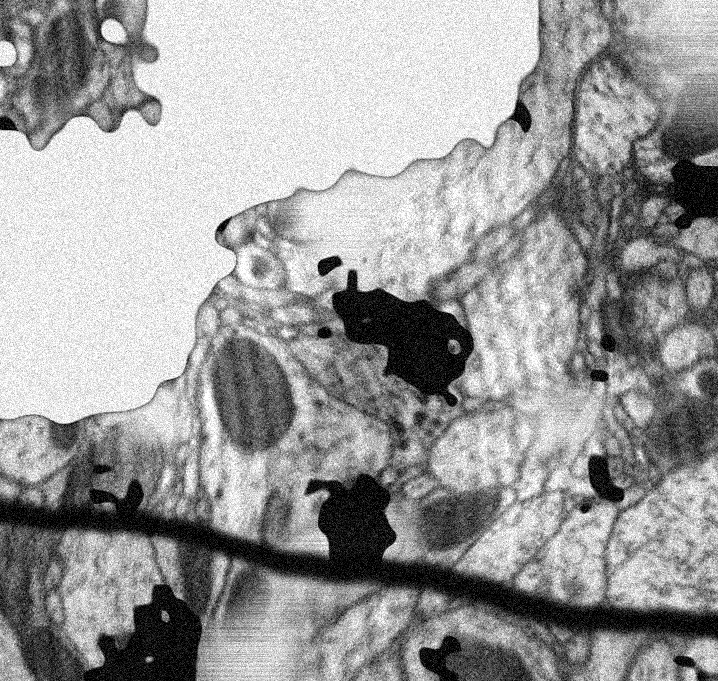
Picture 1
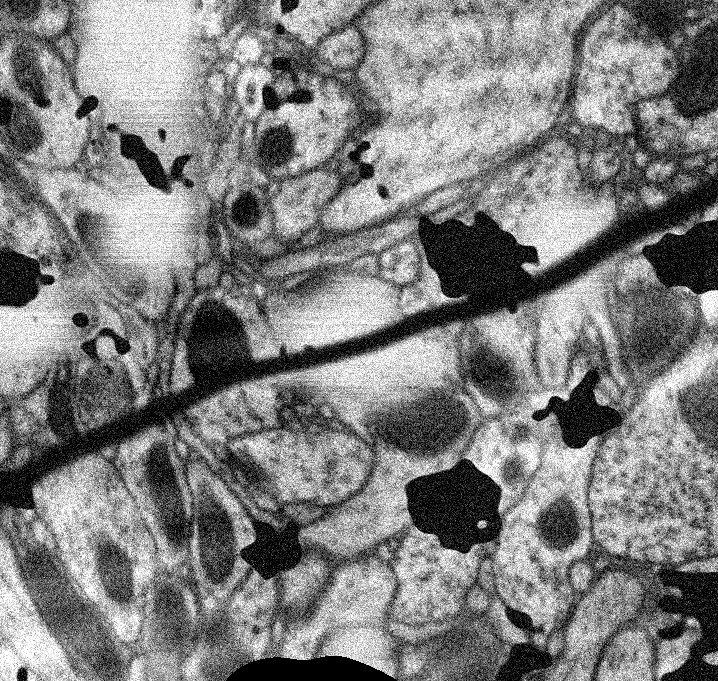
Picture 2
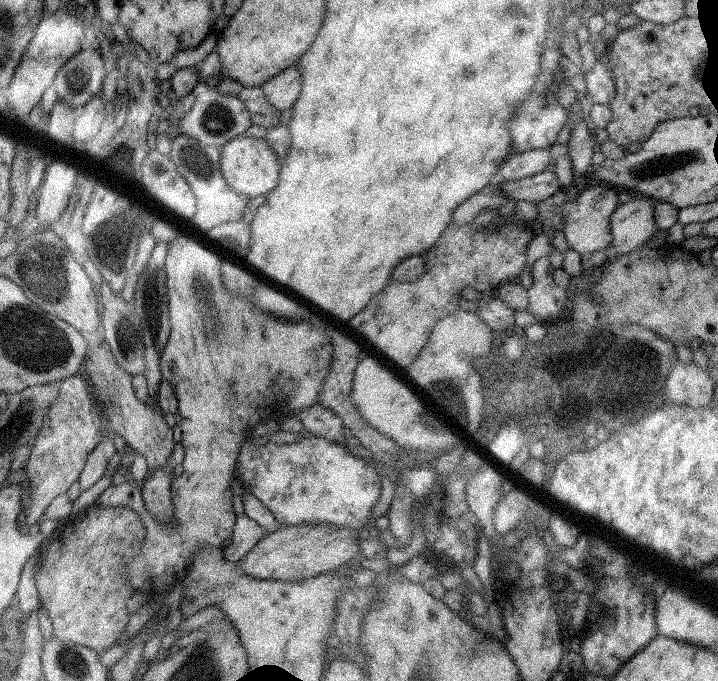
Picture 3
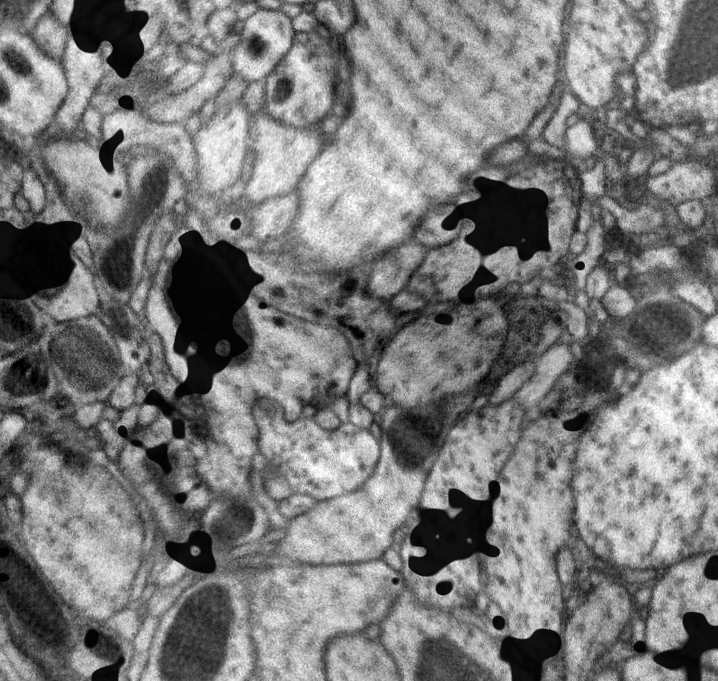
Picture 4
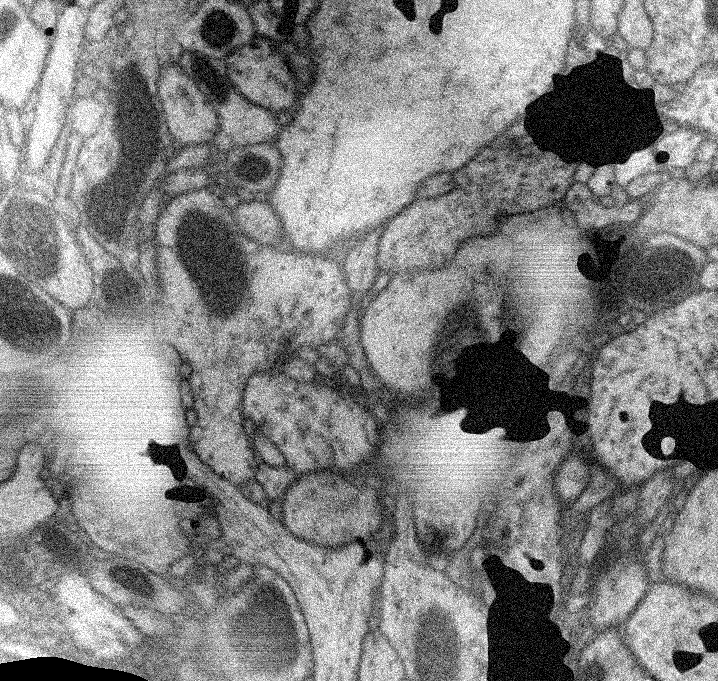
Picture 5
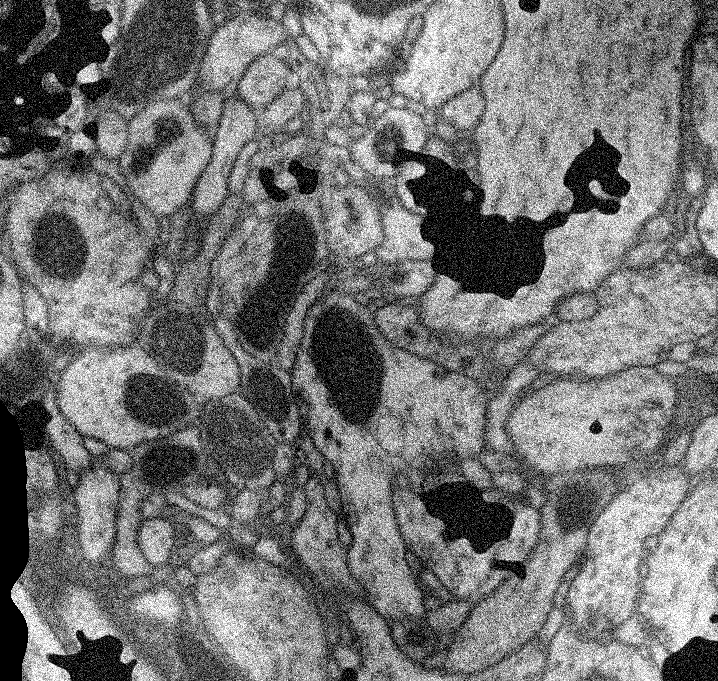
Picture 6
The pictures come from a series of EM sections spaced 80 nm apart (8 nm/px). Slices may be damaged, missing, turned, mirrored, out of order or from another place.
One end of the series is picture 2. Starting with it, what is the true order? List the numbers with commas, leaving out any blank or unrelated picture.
2, 1, 4, 6, 5, 3

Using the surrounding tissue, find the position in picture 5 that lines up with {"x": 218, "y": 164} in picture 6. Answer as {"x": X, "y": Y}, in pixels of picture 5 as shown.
{"x": 62, "y": 50}

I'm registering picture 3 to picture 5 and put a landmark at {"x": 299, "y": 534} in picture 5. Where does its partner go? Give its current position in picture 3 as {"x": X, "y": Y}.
{"x": 260, "y": 570}

